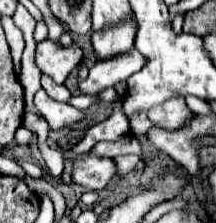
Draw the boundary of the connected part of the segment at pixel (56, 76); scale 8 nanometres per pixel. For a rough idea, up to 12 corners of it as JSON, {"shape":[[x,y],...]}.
{"shape":[[78,44],[36,46],[36,66],[56,84],[82,60]]}

